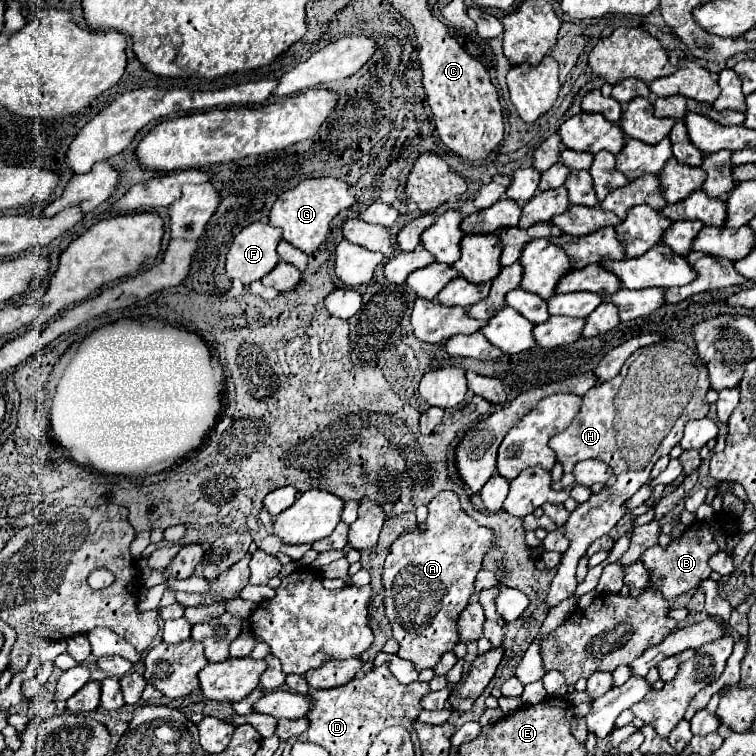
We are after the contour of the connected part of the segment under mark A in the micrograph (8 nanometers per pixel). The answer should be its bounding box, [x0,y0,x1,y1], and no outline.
[382,492,492,672]

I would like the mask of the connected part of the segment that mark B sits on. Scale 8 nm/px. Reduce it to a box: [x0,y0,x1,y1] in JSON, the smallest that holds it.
[642,520,718,600]

